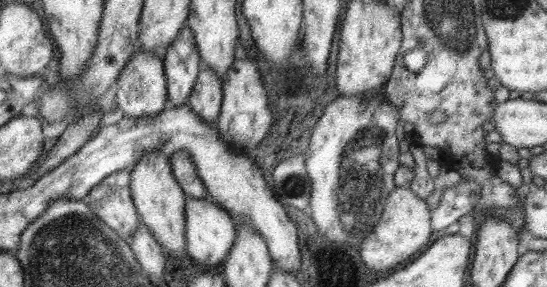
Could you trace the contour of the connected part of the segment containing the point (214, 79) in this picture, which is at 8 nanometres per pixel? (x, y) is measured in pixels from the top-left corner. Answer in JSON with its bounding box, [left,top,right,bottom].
[190,60,223,125]

